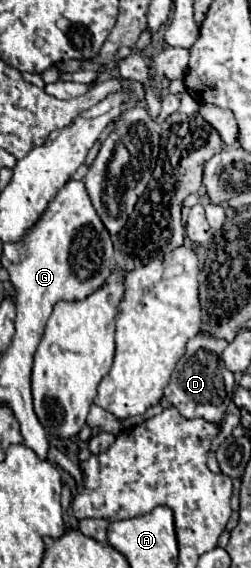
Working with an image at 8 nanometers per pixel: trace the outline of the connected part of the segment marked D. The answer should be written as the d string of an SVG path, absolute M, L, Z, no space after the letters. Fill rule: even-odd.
M199 333L197 337L193 337L187 343L187 349L183 353L183 357L179 359L169 385L165 387L165 397L167 401L179 409L179 413L187 419L193 417L205 417L207 421L221 421L227 405L231 403L231 395L233 395L233 387L235 387L235 379L233 373L229 369L225 369L225 365L219 359L219 353L223 353L225 349L225 341L217 341L213 337L209 337L207 333Z

